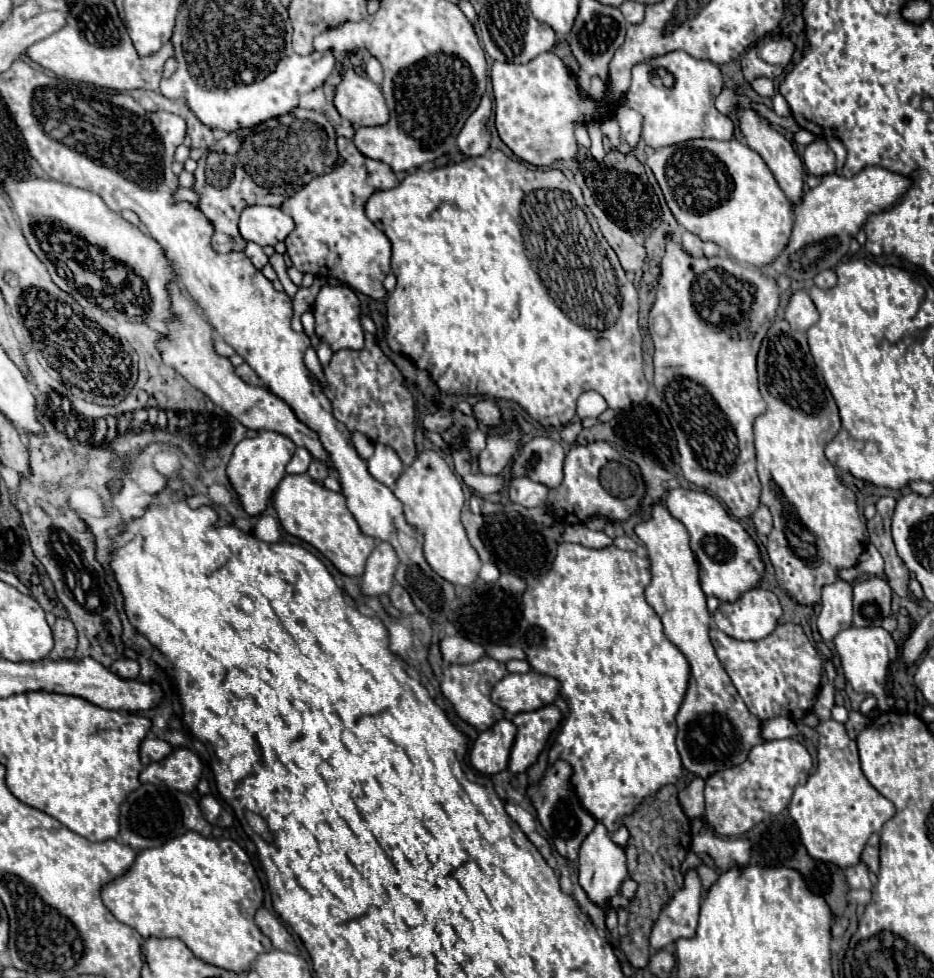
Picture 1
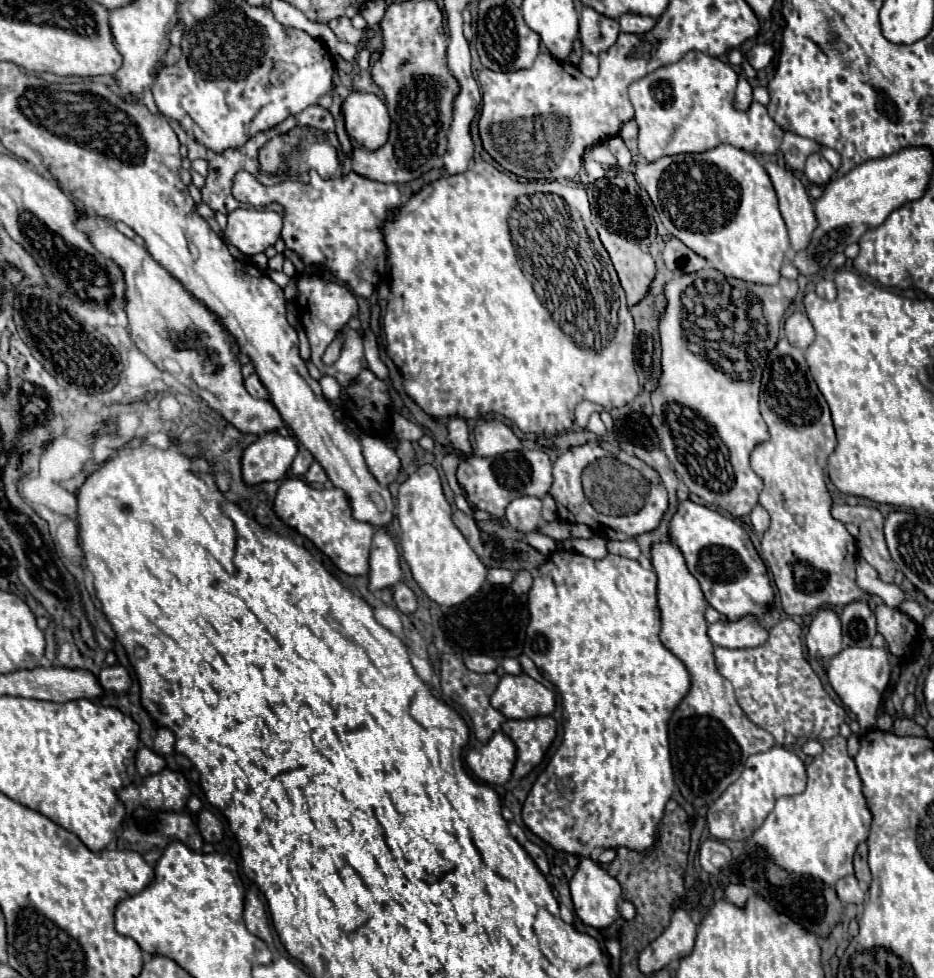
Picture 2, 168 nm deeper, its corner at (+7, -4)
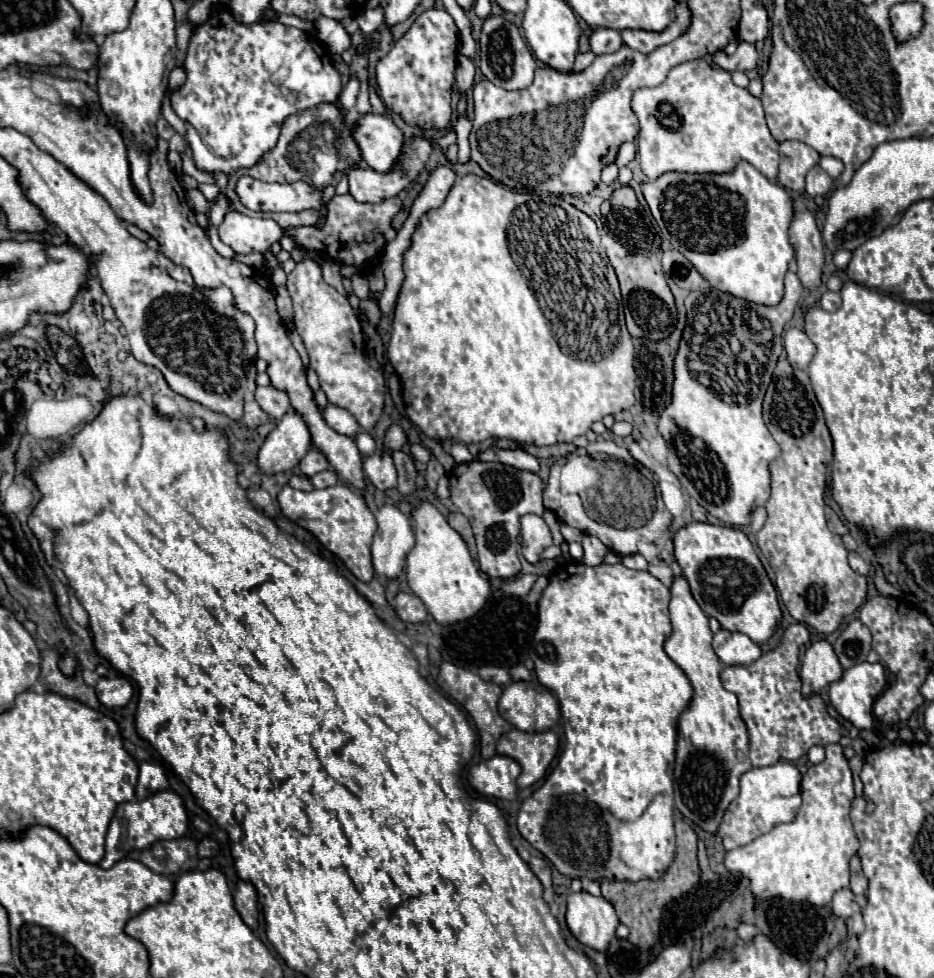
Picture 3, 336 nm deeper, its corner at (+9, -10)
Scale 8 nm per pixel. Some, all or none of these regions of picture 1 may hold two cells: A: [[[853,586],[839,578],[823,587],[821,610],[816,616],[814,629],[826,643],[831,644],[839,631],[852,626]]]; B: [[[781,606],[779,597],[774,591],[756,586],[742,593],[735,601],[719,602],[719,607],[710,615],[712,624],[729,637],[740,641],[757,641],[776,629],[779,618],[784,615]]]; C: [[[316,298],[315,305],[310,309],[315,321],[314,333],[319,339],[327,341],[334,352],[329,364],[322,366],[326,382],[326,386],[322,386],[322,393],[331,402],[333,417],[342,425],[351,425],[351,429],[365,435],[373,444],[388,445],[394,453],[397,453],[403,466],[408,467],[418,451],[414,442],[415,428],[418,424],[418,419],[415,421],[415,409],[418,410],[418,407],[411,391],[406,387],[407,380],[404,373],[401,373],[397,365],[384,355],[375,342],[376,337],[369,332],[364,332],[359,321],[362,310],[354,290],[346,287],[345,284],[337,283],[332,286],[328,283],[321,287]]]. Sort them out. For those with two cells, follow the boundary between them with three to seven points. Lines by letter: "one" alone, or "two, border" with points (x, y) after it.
A: one
B: one
C: two, border (364, 332), (363, 344), (360, 348), (341, 348), (334, 352)

